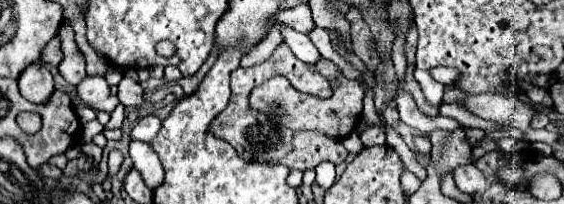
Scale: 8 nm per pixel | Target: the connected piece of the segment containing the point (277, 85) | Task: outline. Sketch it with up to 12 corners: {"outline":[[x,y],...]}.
{"outline":[[328,59],[314,69],[338,81],[330,99],[276,75],[250,93],[250,107],[290,131],[342,141],[362,119],[364,89]]}

